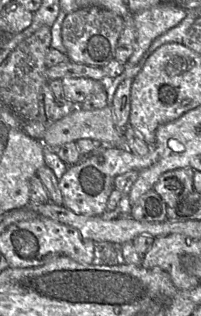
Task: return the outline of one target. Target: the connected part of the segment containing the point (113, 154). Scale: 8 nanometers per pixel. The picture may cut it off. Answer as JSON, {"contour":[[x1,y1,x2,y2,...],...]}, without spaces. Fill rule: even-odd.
{"contour":[[153,146,145,156,134,155,124,148,98,148,88,156,67,168,59,179,58,185,62,194,62,205,75,214,101,216,107,210,108,198,114,189,116,176,128,171,142,171,157,160,156,146]]}

